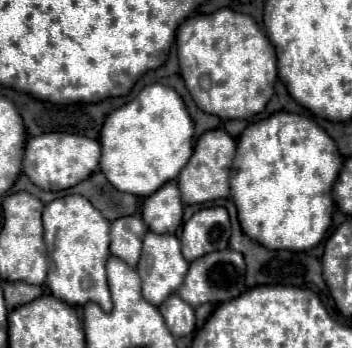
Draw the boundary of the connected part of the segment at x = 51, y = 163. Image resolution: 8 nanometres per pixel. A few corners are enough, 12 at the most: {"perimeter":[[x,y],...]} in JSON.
{"perimeter":[[45,132],[27,140],[23,174],[65,190],[99,168],[97,140]]}

